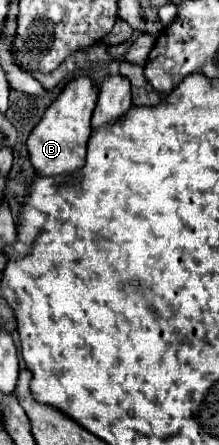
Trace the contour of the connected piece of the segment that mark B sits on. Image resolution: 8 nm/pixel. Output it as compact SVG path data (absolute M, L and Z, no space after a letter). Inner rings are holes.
M87 76L71 80L59 98L45 110L41 122L31 130L27 138L27 152L37 176L61 176L73 174L85 164L85 146L91 136L91 112L95 108L99 90Z

